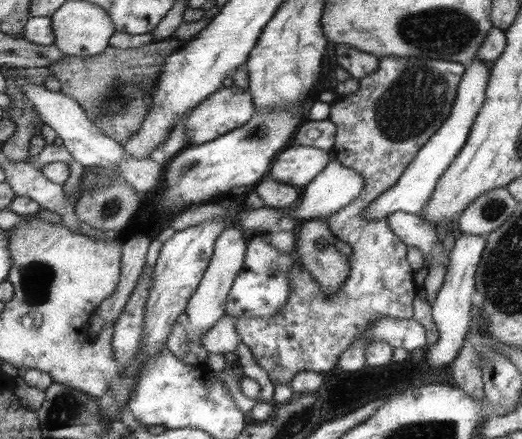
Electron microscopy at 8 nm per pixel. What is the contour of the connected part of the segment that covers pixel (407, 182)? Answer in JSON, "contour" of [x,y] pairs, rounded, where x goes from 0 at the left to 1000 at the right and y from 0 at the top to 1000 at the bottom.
{"contour":[[[906,137],[889,155],[881,178],[879,200],[874,205],[872,237],[866,239],[862,264],[851,276],[837,301],[830,303],[820,321],[807,333],[791,364],[766,396],[764,410],[726,451],[707,460],[693,478],[693,497],[701,501],[728,501],[743,487],[768,483],[776,487],[803,490],[808,474],[822,460],[822,446],[830,437],[833,417],[847,387],[868,364],[874,346],[887,333],[895,303],[900,298],[908,269],[914,264],[929,223],[939,159],[921,137]]]}

